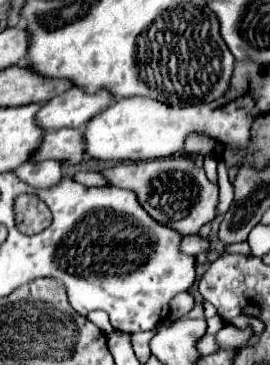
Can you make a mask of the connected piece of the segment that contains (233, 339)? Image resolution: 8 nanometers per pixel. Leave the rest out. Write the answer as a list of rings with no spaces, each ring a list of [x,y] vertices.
[[[225,325],[217,335],[217,345],[219,349],[229,349],[229,347],[237,347],[241,345],[241,341],[245,341],[245,337],[249,337],[249,333],[253,333],[251,329],[239,329],[235,325]]]

